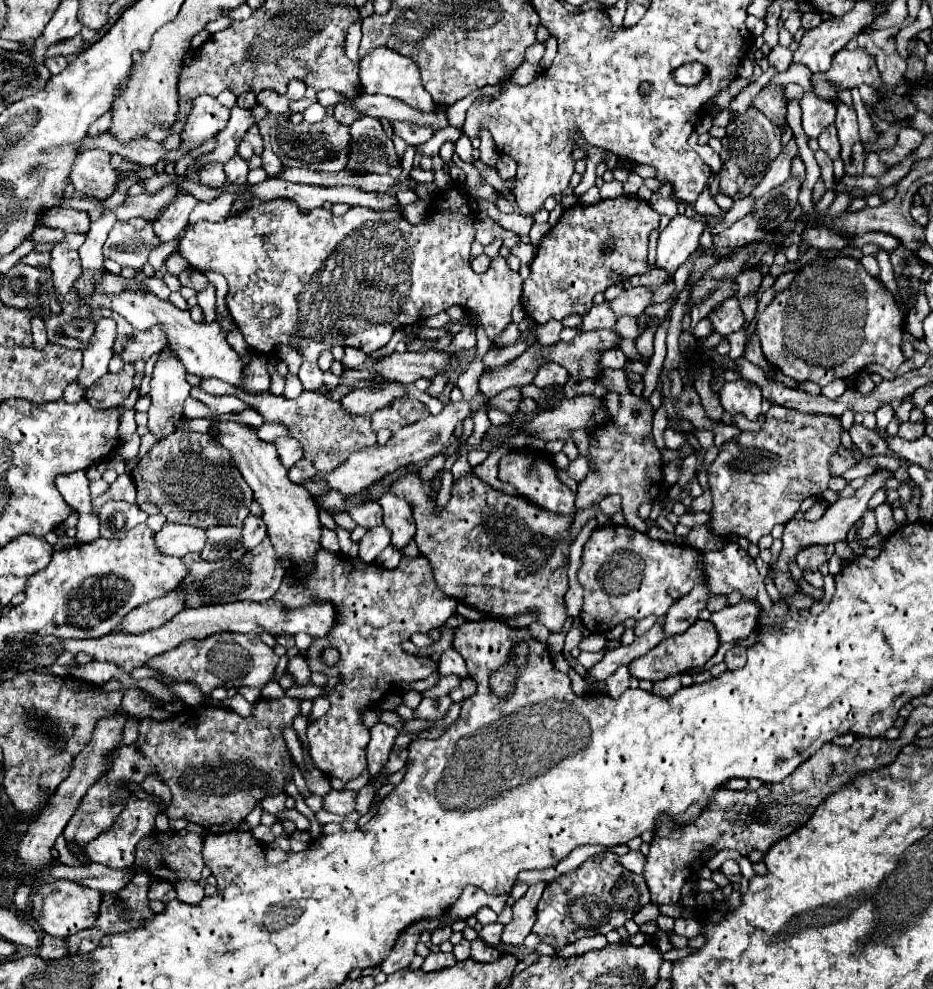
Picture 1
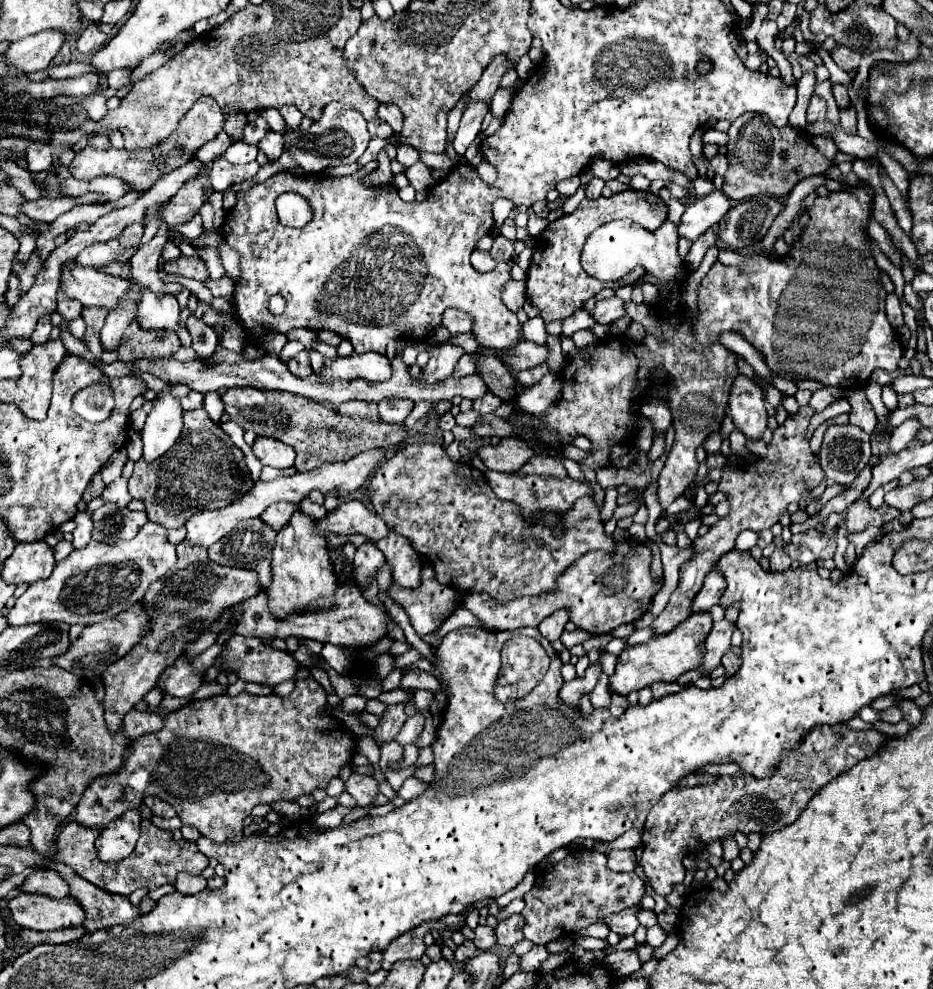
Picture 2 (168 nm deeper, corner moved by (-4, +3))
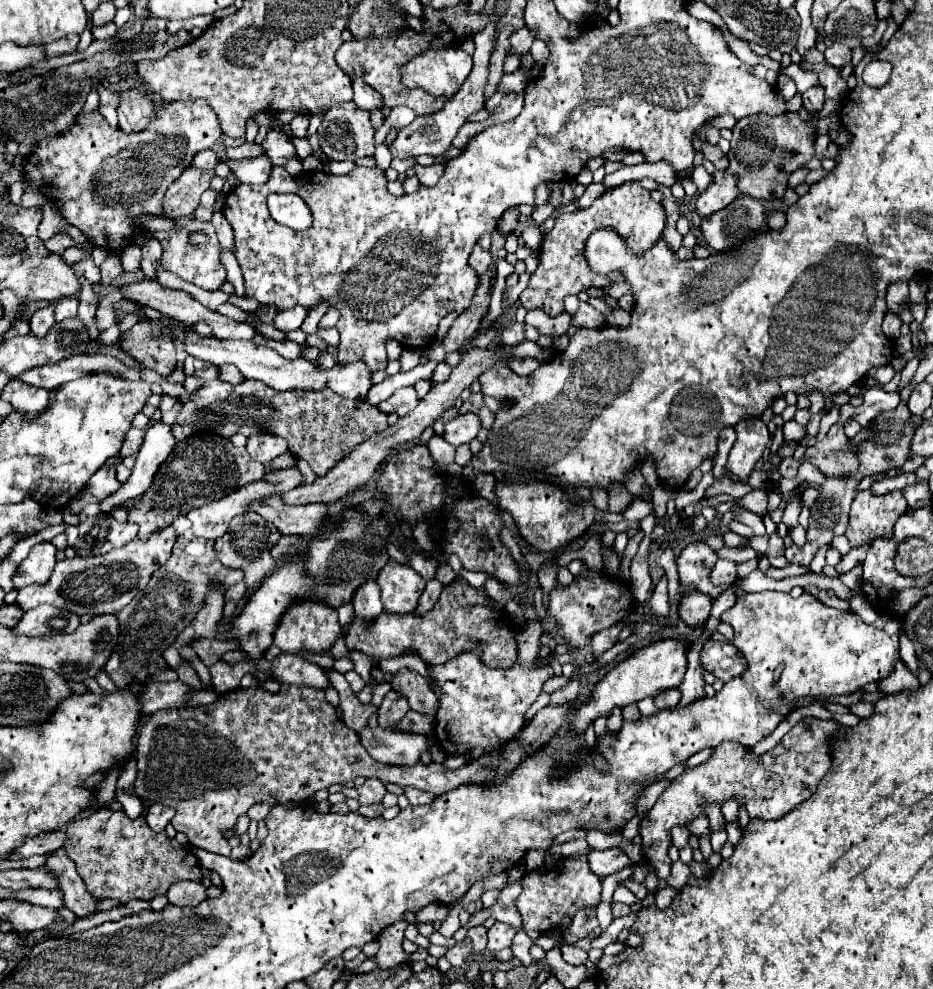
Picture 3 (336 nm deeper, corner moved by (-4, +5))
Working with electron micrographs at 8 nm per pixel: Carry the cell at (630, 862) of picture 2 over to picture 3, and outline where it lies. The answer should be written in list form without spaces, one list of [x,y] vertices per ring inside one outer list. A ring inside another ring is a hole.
[[[594,849],[588,853],[588,867],[592,873],[600,877],[622,871],[626,865],[630,865],[630,859],[620,849],[604,849],[604,851]]]

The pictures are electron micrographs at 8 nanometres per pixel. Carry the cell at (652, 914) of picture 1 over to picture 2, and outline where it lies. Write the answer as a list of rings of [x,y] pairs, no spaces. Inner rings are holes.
[[[636,905],[636,907],[632,907],[632,909],[624,909],[624,911],[620,911],[620,913],[616,913],[616,915],[612,915],[608,921],[606,921],[606,925],[612,929],[612,931],[616,931],[616,933],[620,933],[620,935],[632,935],[636,929],[638,929],[638,913],[640,913],[640,905]]]

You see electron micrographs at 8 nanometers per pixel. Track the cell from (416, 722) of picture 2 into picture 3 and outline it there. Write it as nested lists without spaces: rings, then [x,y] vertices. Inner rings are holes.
[[[362,729],[360,743],[370,753],[370,757],[384,765],[400,765],[410,767],[420,761],[420,755],[430,749],[428,739],[424,735],[400,733],[392,729]]]

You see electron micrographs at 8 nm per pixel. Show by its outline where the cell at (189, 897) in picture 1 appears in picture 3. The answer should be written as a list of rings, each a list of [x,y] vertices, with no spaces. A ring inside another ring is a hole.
[[[180,881],[168,889],[166,897],[176,907],[196,907],[206,899],[206,887],[202,883]]]

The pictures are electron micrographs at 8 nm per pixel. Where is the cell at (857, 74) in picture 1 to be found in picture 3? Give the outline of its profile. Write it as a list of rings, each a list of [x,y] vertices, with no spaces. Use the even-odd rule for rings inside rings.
[[[834,43],[832,47],[828,47],[824,51],[824,57],[826,57],[826,63],[830,63],[832,67],[840,69],[844,67],[846,63],[852,61],[852,51],[846,47],[846,45],[840,45],[840,43]]]

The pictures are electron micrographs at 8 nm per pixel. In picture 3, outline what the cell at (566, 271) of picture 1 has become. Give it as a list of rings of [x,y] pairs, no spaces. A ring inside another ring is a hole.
[[[638,181],[622,183],[614,189],[604,191],[588,209],[578,209],[574,213],[564,213],[556,219],[554,229],[544,237],[540,247],[540,265],[536,273],[530,277],[528,287],[520,295],[520,305],[524,309],[542,309],[548,315],[560,315],[564,313],[562,301],[568,295],[578,295],[580,291],[586,291],[590,287],[602,287],[612,281],[620,281],[620,273],[612,275],[596,275],[584,257],[584,247],[588,235],[592,231],[612,227],[622,235],[622,239],[634,249],[634,253],[640,253],[640,247],[652,247],[664,231],[666,225],[666,213],[660,203],[656,203],[648,189],[644,189]]]

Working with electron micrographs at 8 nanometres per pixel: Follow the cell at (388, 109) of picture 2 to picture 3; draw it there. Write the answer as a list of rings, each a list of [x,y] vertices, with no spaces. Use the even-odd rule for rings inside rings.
[[[350,77],[350,79],[352,79],[352,89],[354,89],[354,103],[360,109],[372,111],[372,109],[380,109],[382,107],[378,91],[374,91],[372,87],[368,87],[364,83],[364,79],[356,79],[356,77]]]

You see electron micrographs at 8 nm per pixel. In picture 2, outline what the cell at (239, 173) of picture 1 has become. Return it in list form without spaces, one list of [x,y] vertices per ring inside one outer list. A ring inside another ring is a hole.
[[[242,141],[232,143],[232,145],[226,149],[226,153],[224,153],[224,157],[226,157],[230,163],[234,163],[234,165],[250,163],[250,161],[256,159],[256,155],[258,155],[258,147],[256,147],[256,145],[242,143]]]

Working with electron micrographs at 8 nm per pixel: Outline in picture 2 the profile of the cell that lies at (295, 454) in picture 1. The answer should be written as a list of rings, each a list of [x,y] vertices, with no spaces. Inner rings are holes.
[[[256,437],[254,455],[262,461],[262,465],[278,467],[278,469],[292,467],[296,459],[296,451],[290,445],[284,445],[282,441],[268,439],[268,437]]]

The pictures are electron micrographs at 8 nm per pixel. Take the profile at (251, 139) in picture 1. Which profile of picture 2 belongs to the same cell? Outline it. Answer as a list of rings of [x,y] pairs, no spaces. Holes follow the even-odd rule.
[[[268,131],[268,133],[264,135],[264,139],[258,143],[258,149],[260,149],[262,153],[266,153],[270,161],[276,161],[276,159],[282,155],[282,151],[284,151],[284,139],[282,139],[280,133]]]

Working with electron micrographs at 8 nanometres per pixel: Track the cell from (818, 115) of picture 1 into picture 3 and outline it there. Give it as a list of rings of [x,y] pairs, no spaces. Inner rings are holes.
[[[820,85],[808,89],[806,93],[802,93],[802,101],[804,101],[804,107],[806,107],[810,113],[820,111],[822,105],[824,105],[824,89],[822,89]]]

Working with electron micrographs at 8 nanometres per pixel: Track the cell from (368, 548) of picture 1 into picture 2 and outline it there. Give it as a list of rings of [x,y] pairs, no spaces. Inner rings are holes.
[[[374,541],[360,545],[354,555],[354,573],[352,573],[354,583],[360,587],[366,587],[368,579],[374,577],[374,573],[378,571],[378,567],[382,563],[384,563],[384,553],[380,553],[380,549],[376,549]]]

